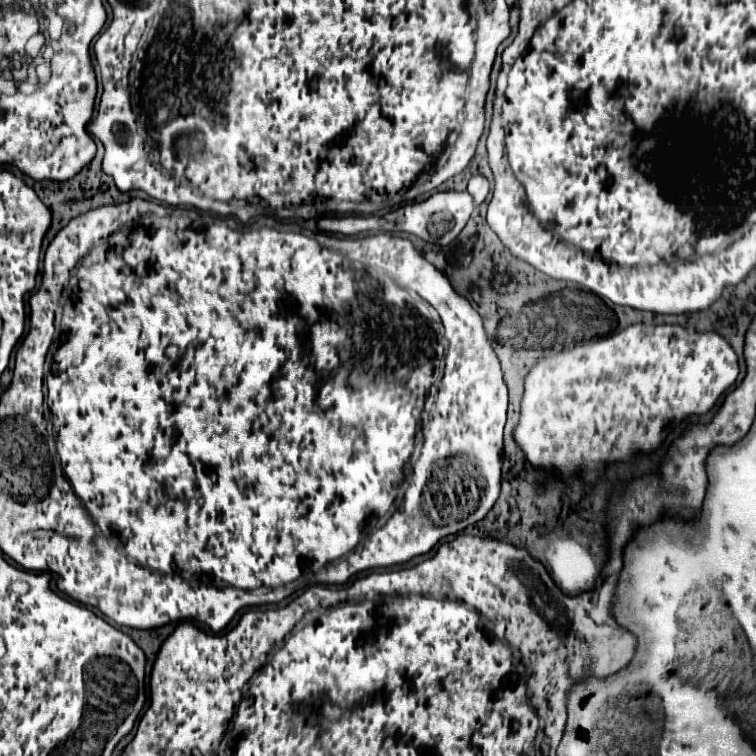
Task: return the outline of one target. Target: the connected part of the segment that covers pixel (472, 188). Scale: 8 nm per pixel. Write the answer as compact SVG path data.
M473 176L473 178L469 180L467 192L473 196L475 206L481 206L483 200L487 198L487 194L489 194L489 182L487 182L483 176Z

